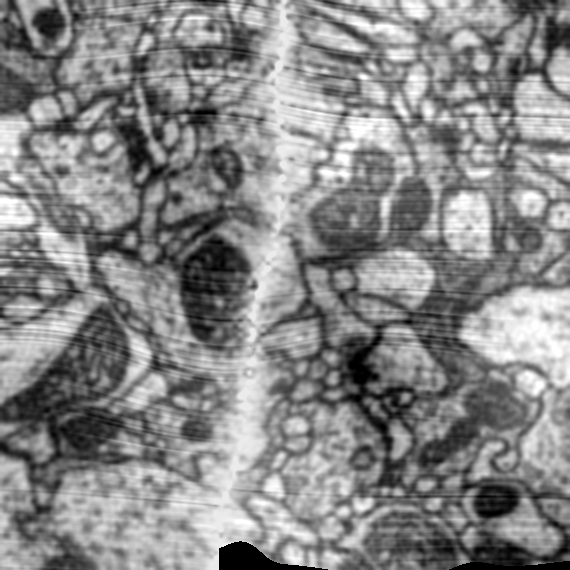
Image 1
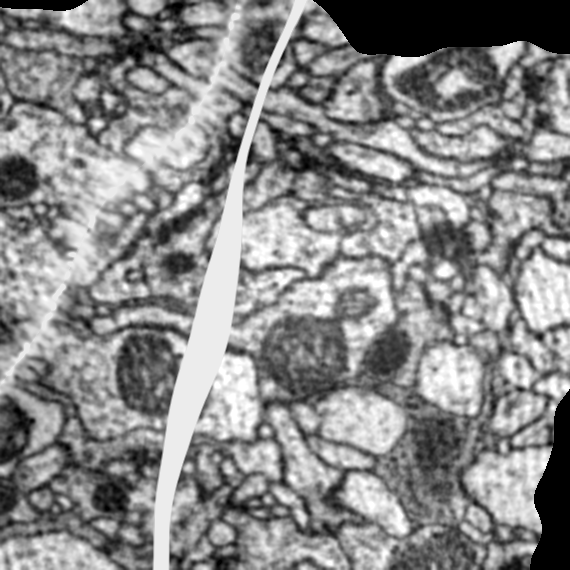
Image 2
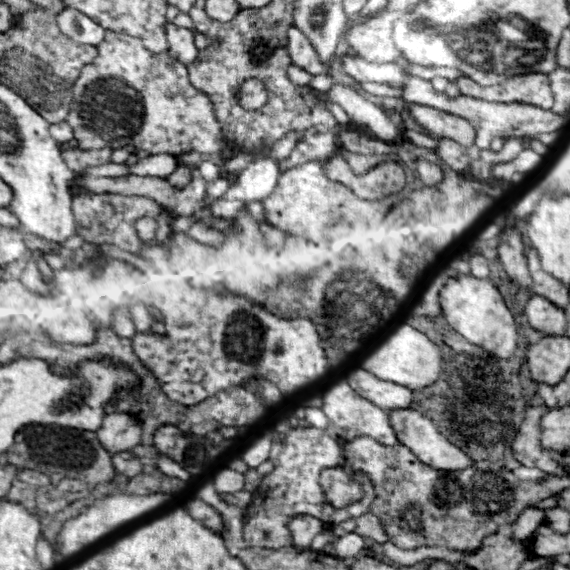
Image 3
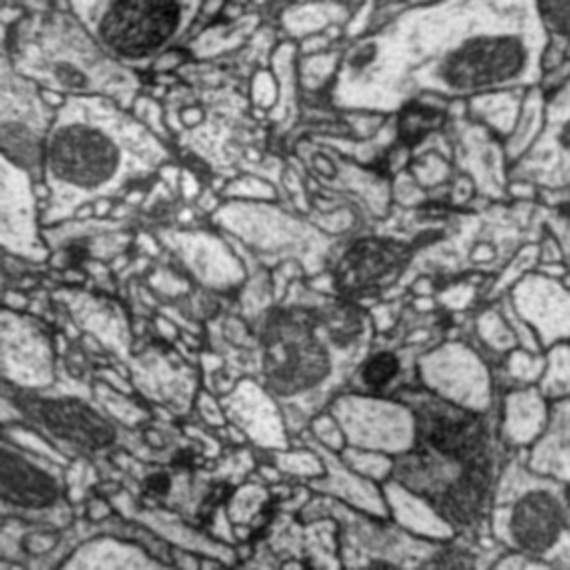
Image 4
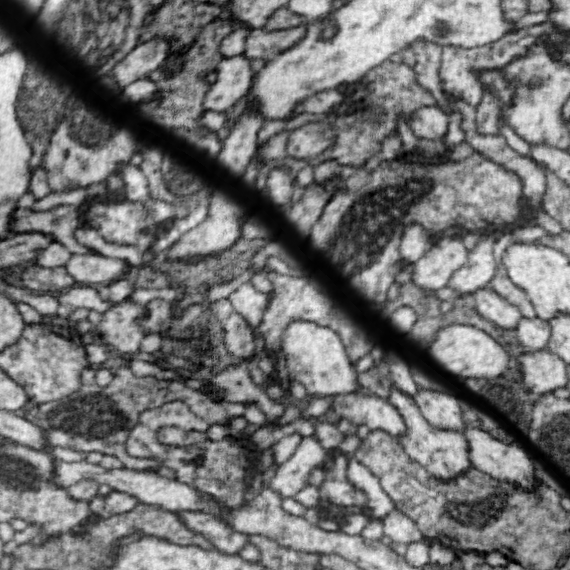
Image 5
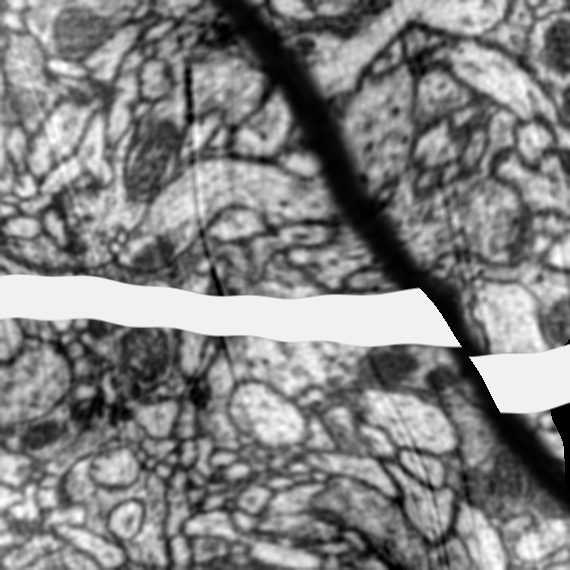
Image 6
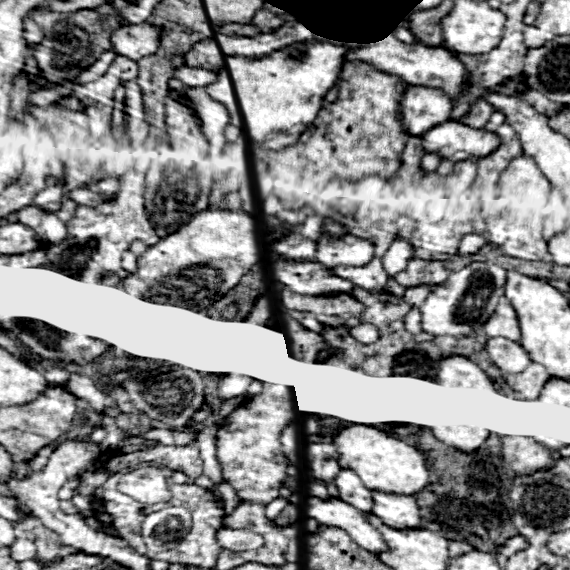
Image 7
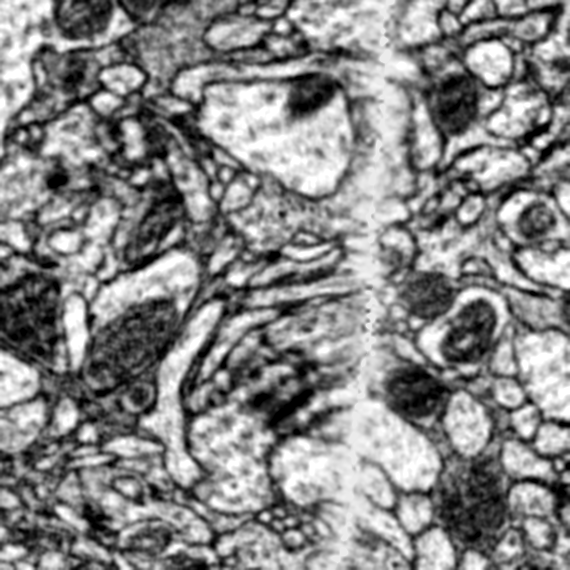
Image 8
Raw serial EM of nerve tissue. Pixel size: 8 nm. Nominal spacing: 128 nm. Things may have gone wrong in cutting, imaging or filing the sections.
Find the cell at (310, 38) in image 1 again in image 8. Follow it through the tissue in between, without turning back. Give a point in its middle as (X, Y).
(492, 168)

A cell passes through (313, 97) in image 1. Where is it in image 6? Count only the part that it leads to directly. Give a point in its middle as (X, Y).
(172, 220)

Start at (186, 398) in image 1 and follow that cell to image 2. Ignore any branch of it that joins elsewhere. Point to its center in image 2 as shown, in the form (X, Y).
(118, 470)

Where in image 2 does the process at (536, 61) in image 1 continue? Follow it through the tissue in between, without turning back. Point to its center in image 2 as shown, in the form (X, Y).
(531, 240)

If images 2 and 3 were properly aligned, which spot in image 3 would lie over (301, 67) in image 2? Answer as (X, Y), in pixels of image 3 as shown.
(351, 15)

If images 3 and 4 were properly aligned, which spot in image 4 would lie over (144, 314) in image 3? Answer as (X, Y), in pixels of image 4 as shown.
(98, 347)

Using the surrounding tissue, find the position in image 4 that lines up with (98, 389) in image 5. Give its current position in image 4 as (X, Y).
(72, 389)

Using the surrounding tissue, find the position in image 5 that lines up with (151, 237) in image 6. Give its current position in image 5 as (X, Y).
(195, 243)

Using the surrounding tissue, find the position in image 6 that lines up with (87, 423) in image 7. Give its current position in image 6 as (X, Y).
(80, 392)

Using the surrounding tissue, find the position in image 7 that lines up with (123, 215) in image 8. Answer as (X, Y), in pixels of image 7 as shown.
(146, 184)

